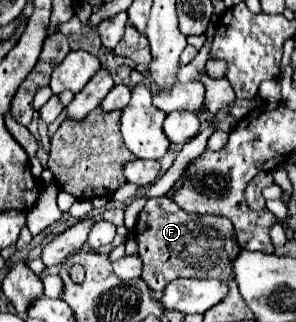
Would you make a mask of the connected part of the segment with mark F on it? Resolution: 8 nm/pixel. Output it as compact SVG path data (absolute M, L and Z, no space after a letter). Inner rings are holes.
M170 197L150 199L136 221L138 257L144 263L142 279L160 295L162 289L178 277L228 281L232 275L232 257L240 255L232 223L226 217L188 215Z

